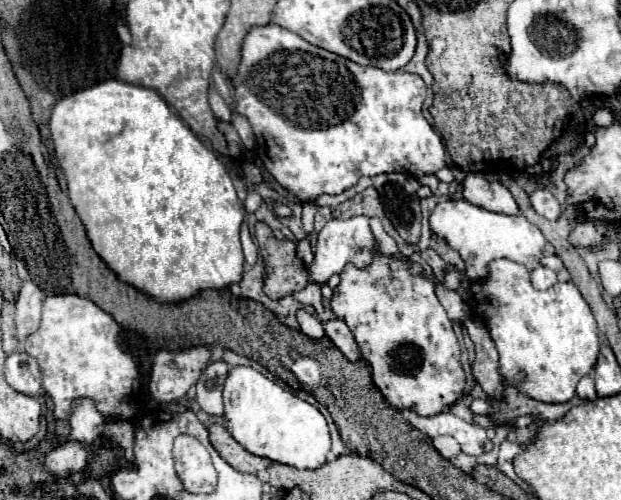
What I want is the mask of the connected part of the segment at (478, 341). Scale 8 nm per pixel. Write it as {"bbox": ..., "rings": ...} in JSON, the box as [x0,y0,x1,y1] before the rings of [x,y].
{"bbox":[462,317,502,397],"rings":[[[468,317],[462,323],[474,341],[476,347],[476,359],[472,363],[472,375],[480,383],[480,387],[486,391],[490,397],[500,397],[502,395],[502,381],[498,375],[498,353],[496,347],[488,335],[488,329],[484,327],[482,319]]]}

